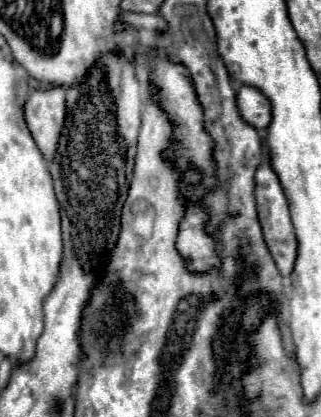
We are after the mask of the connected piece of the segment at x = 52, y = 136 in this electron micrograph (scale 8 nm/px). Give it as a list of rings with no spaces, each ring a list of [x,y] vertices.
[[[39,86],[33,90],[25,102],[25,122],[37,148],[51,160],[65,122],[65,90],[61,86]]]

